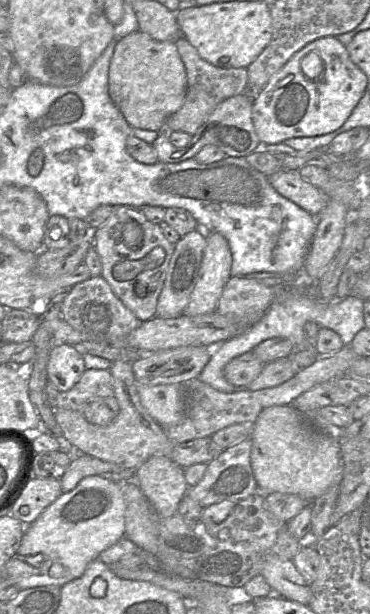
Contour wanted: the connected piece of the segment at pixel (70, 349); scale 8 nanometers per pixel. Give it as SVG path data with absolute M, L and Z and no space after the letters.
M58 343L50 349L47 375L58 391L70 390L79 381L85 369L83 354L73 345Z

